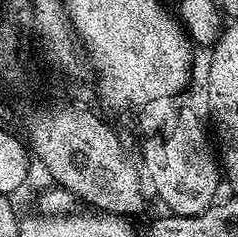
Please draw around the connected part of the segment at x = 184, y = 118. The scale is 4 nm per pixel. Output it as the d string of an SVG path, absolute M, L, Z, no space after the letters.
M172 96L155 98L138 108L137 123L143 137L141 165L150 186L153 185L168 212L198 216L218 198L221 167L198 115L179 102Z

